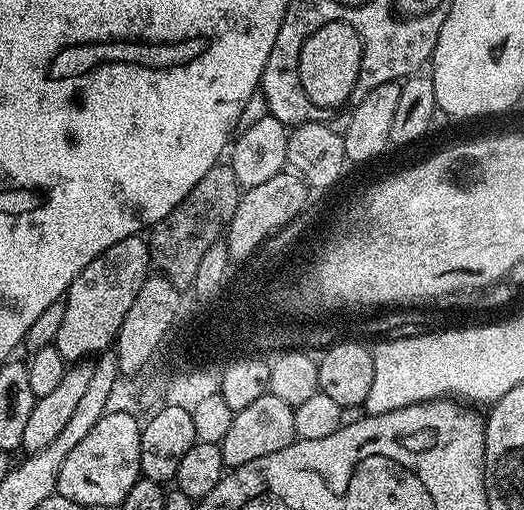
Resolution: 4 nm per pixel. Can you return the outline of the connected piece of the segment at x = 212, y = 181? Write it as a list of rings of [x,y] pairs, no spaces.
[[[219,164],[208,168],[208,173],[149,231],[148,245],[150,261],[153,269],[161,277],[167,278],[179,292],[193,287],[196,272],[200,269],[200,260],[204,260],[204,252],[212,248],[223,237],[229,227],[232,216],[238,207],[240,187],[232,168],[228,164]]]

